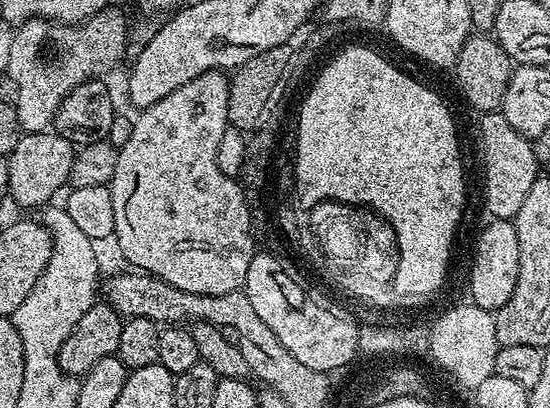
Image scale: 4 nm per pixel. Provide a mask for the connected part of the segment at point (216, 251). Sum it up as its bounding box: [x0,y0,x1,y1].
[108,71,256,294]

